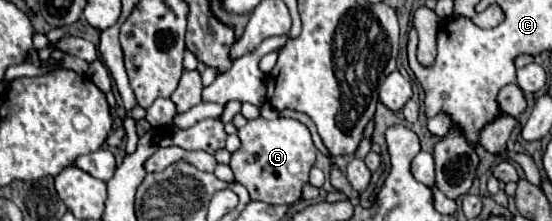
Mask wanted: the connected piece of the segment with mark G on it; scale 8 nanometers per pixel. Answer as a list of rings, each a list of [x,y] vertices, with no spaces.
[[[290,118],[276,120],[248,120],[246,126],[238,128],[242,146],[232,154],[230,168],[236,176],[236,182],[248,188],[252,200],[266,204],[296,204],[302,192],[302,186],[308,184],[308,172],[316,162],[316,146],[312,144],[308,128]]]

